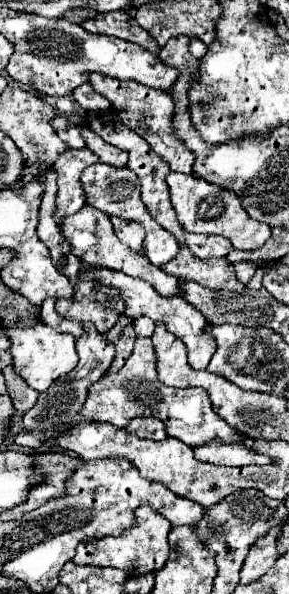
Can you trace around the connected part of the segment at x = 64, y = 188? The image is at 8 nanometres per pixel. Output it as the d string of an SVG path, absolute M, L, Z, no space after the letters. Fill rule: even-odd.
M81 148L81 150L67 150L57 162L55 162L55 170L59 172L57 176L57 212L55 212L55 220L61 224L63 216L75 214L81 206L85 206L85 196L83 196L83 186L79 184L79 176L83 174L83 170L91 164L99 162L99 158L95 154L89 152L89 148Z

